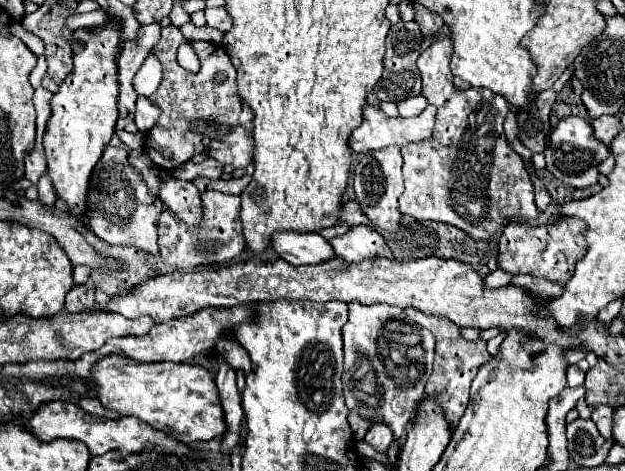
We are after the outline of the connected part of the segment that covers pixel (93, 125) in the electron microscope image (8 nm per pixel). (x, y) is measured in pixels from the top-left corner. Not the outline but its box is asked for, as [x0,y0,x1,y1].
[44,17,122,219]

